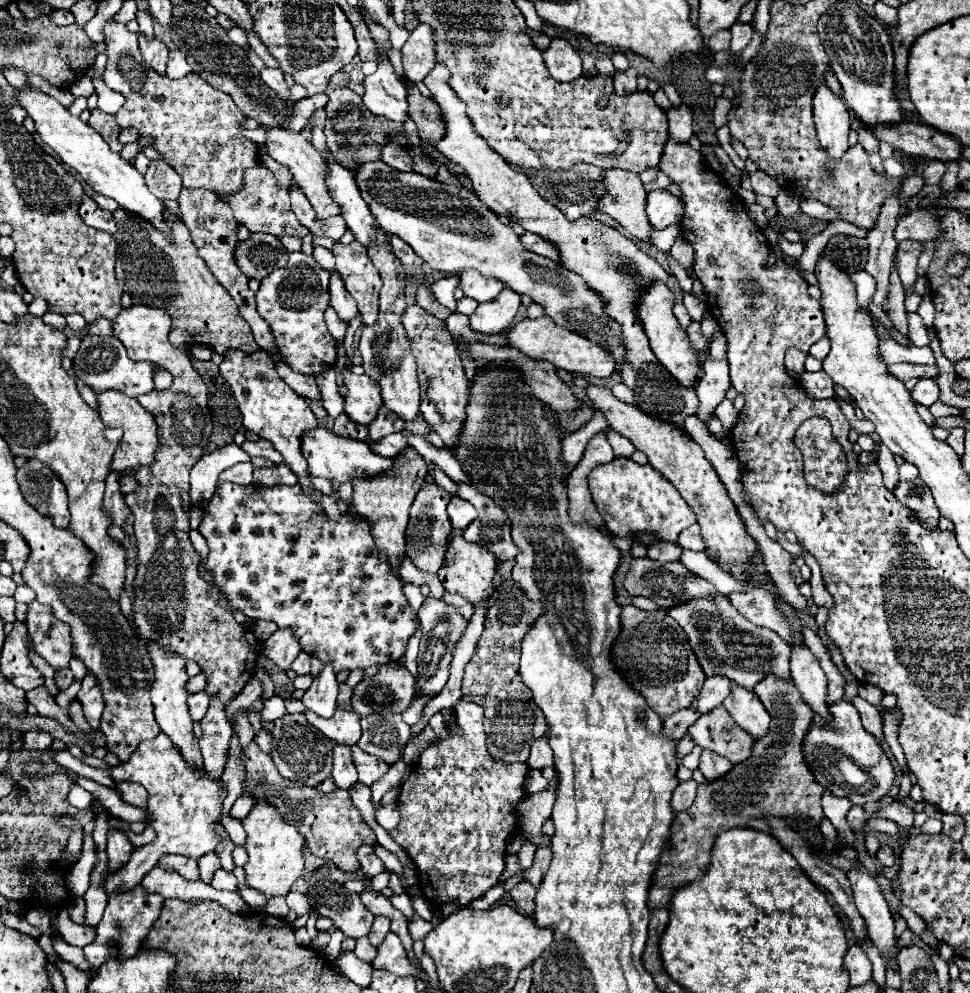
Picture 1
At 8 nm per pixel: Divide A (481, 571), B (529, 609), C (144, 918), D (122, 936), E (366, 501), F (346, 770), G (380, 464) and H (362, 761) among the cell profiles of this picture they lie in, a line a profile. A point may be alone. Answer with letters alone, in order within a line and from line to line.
A
B
C D
E
F
G
H

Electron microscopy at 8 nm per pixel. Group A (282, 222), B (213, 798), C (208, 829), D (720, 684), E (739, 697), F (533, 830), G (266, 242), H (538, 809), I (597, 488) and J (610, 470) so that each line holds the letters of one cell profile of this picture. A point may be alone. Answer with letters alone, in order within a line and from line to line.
A
B C
D
E
F H
G
I J

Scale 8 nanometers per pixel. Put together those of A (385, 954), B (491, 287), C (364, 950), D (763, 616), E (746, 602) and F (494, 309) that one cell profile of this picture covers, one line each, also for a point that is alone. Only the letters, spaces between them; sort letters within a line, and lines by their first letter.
A
B
C
D E
F

